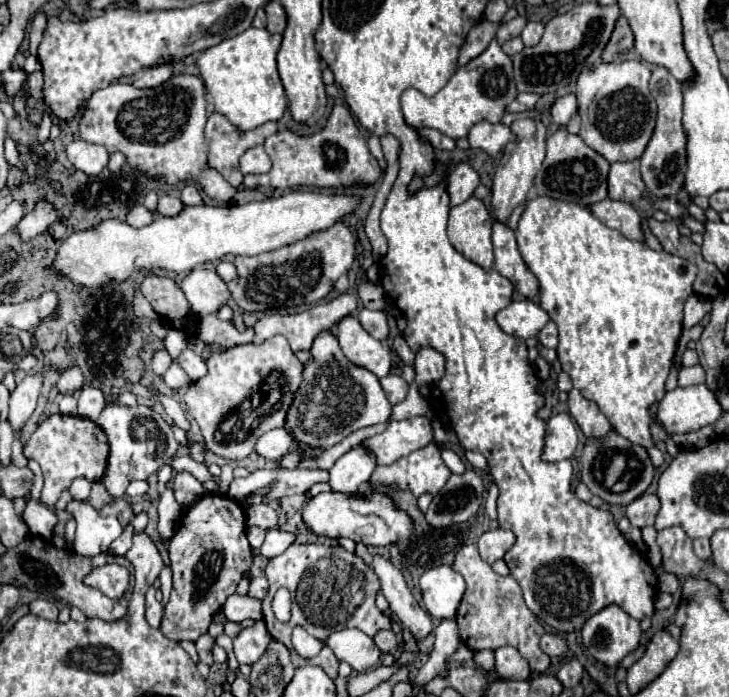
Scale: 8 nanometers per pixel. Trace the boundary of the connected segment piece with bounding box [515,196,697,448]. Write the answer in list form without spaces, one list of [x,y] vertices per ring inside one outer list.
[[[549,196],[527,200],[515,238],[525,264],[539,280],[541,308],[559,328],[557,356],[563,372],[571,376],[573,388],[595,402],[623,438],[651,448],[649,406],[665,396],[665,380],[681,336],[683,304],[693,294],[697,266],[663,250],[655,252],[645,242],[627,240],[597,220],[589,208]]]

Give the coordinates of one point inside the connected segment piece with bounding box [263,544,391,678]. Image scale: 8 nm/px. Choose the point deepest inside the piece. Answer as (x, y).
(330, 592)

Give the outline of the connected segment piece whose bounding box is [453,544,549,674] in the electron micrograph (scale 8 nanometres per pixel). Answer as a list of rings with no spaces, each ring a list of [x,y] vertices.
[[[467,544],[461,548],[453,560],[453,570],[459,572],[465,582],[467,590],[463,602],[457,610],[457,624],[459,636],[467,648],[473,652],[477,650],[497,650],[501,646],[513,646],[521,652],[521,656],[529,662],[535,674],[541,674],[549,668],[549,656],[539,648],[539,638],[545,634],[543,626],[537,622],[535,614],[525,606],[521,588],[511,576],[499,576],[485,564],[477,552],[477,546]]]

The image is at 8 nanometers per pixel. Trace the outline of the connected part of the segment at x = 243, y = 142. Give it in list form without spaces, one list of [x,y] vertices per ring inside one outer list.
[[[213,112],[205,126],[205,138],[209,144],[209,166],[221,172],[221,176],[235,188],[243,184],[243,174],[239,172],[239,158],[249,148],[265,142],[269,134],[277,132],[277,122],[267,122],[255,130],[241,132],[223,114]]]

